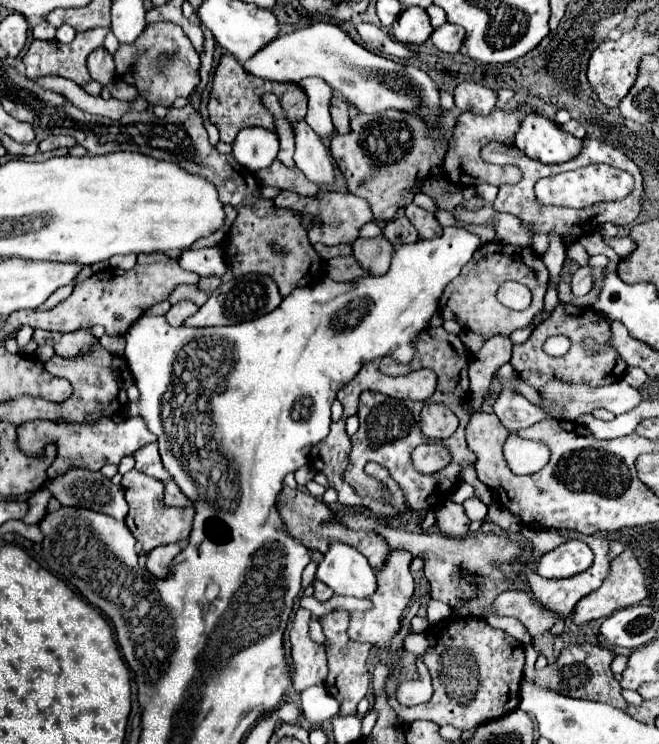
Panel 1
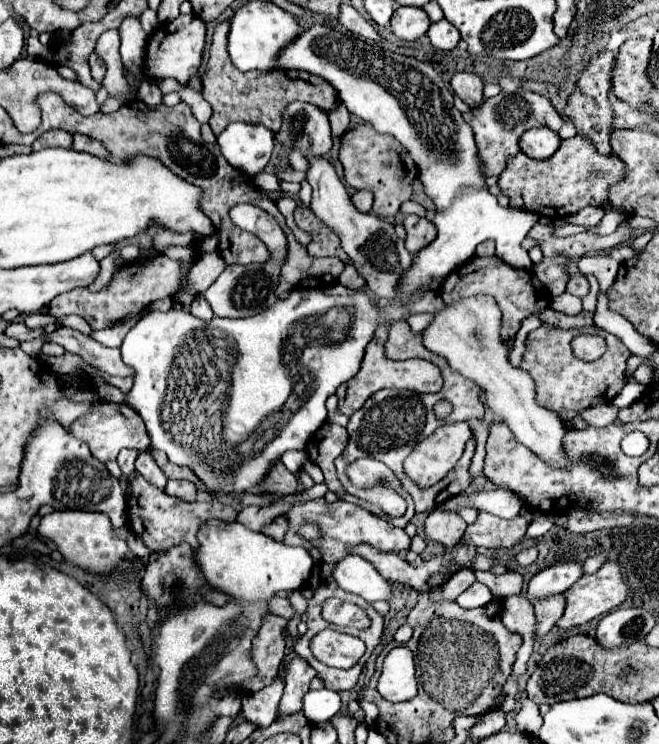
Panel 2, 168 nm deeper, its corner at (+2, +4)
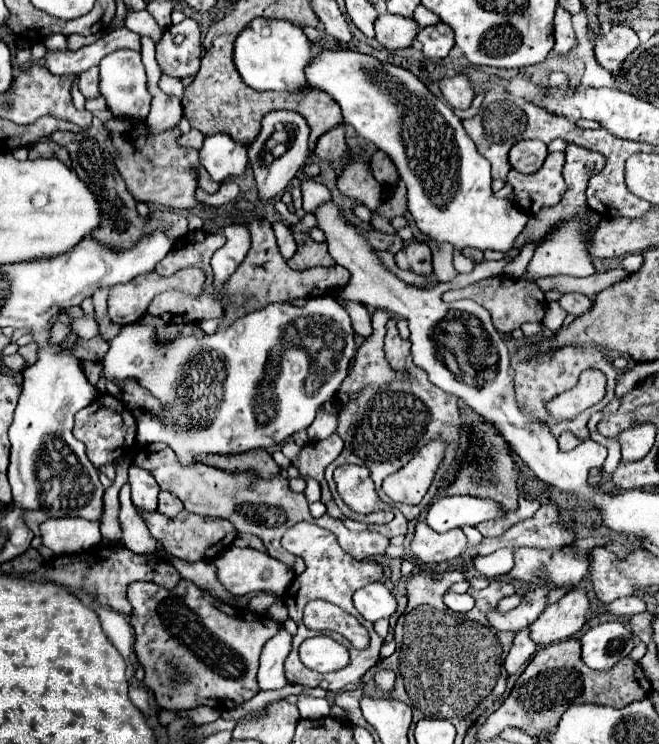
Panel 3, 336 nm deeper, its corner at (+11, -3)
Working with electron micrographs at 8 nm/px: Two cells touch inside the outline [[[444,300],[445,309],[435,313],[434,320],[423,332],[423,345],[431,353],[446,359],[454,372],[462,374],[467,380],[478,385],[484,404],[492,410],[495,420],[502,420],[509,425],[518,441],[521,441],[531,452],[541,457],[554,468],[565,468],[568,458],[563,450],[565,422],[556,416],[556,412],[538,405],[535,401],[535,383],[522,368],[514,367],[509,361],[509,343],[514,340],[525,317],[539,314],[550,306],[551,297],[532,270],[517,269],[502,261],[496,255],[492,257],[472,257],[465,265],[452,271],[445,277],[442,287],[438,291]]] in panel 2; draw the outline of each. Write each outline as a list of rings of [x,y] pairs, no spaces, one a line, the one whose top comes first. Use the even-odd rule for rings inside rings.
[[[496,255],[492,257],[472,257],[465,265],[452,271],[445,277],[442,287],[438,291],[446,306],[458,304],[462,298],[478,295],[491,295],[501,309],[500,338],[502,342],[510,343],[514,340],[525,317],[539,314],[550,306],[551,297],[532,270],[517,269],[502,261]]]
[[[478,295],[462,298],[458,304],[446,306],[441,312],[435,313],[434,320],[423,332],[423,345],[431,353],[444,357],[454,372],[474,381],[495,420],[502,420],[509,425],[511,432],[526,448],[530,448],[547,465],[565,468],[568,463],[562,445],[565,422],[556,416],[556,412],[535,401],[535,383],[526,371],[511,365],[510,347],[502,342],[500,329],[501,309],[494,297]]]

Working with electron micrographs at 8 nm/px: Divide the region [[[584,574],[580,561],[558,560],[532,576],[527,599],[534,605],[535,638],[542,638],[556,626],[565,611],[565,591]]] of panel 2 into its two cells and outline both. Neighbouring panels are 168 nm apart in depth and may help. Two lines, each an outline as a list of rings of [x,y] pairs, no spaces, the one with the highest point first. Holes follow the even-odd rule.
[[[558,560],[532,576],[528,584],[527,599],[531,602],[541,598],[565,593],[582,575],[583,563],[580,561]]]
[[[557,593],[553,596],[534,600],[533,602],[536,617],[535,638],[542,638],[549,633],[558,620],[564,614],[566,601],[565,593]]]

